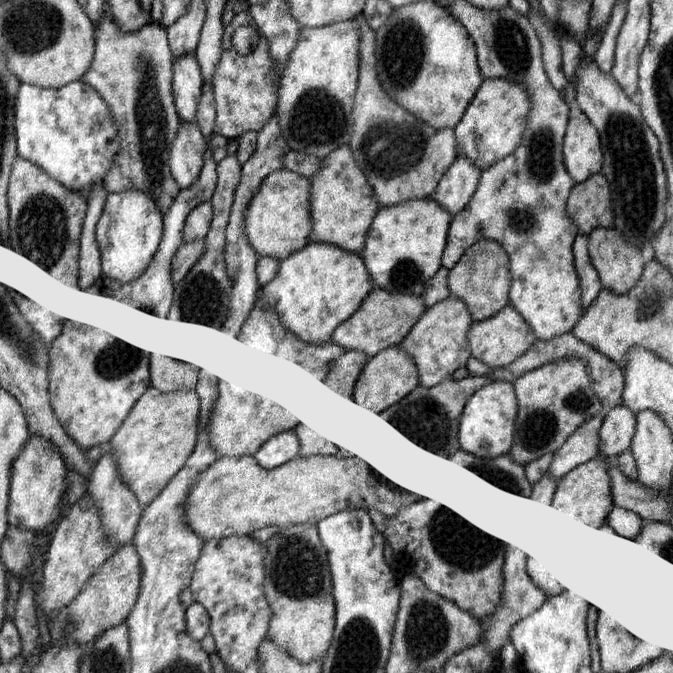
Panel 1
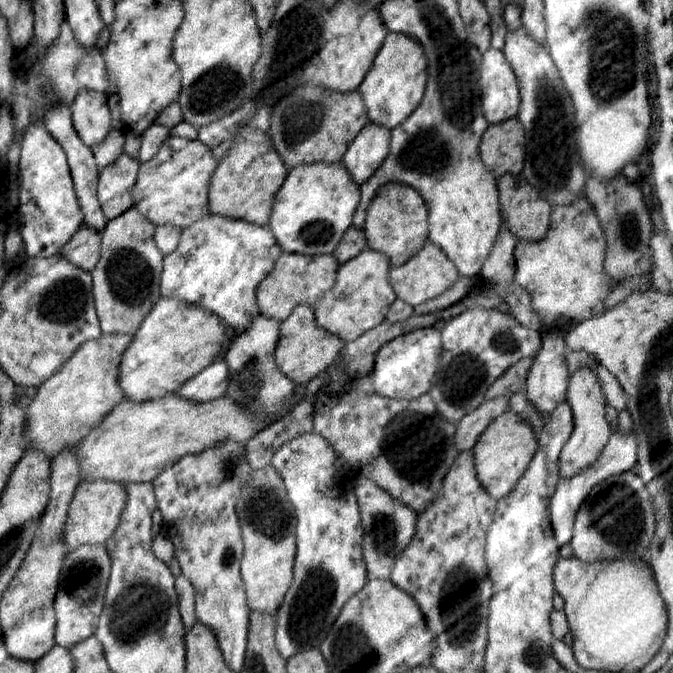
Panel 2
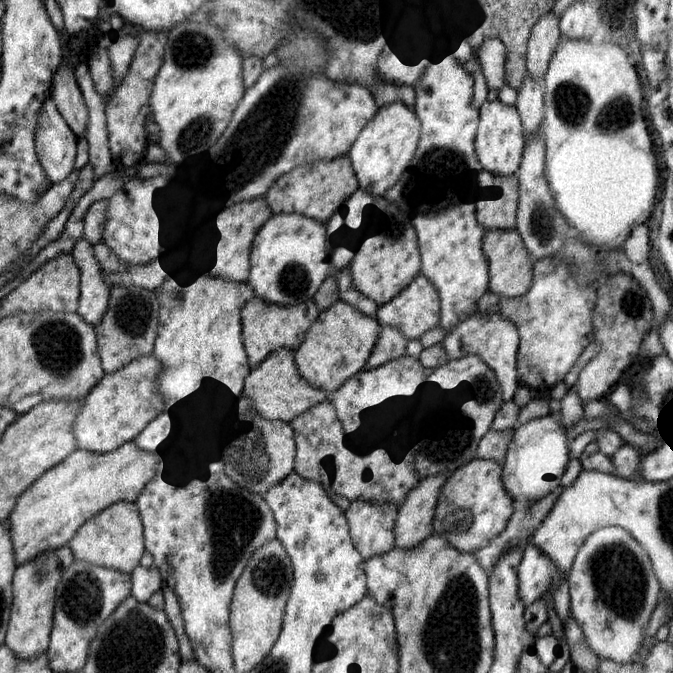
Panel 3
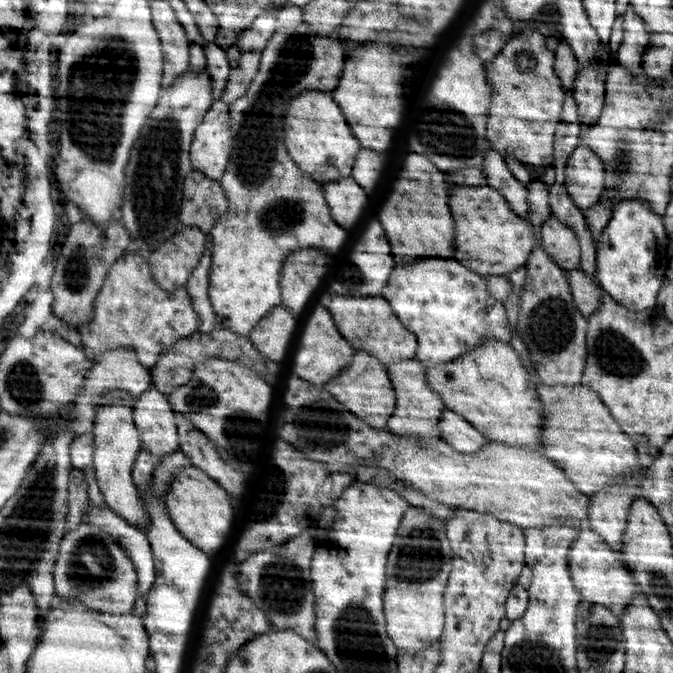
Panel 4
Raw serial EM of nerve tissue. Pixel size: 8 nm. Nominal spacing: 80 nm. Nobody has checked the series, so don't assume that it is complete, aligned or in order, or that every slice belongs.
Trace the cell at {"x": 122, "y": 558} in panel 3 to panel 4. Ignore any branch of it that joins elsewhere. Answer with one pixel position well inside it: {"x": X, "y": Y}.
{"x": 600, "y": 577}

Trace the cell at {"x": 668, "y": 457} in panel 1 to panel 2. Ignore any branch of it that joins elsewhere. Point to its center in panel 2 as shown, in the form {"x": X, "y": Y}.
{"x": 585, "y": 392}

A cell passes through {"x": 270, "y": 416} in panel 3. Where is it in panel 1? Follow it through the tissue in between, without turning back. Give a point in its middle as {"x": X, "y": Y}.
{"x": 390, "y": 375}

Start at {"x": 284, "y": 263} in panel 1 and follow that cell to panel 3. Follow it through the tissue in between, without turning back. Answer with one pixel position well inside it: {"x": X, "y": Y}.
{"x": 201, "y": 529}

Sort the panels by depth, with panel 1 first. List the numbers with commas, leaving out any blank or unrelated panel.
1, 4, 2, 3

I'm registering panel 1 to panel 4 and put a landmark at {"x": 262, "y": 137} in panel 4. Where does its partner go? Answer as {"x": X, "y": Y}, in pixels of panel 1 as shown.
{"x": 537, "y": 137}

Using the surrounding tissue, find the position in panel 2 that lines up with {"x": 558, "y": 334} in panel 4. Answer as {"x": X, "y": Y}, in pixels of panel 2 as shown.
{"x": 119, "y": 281}

